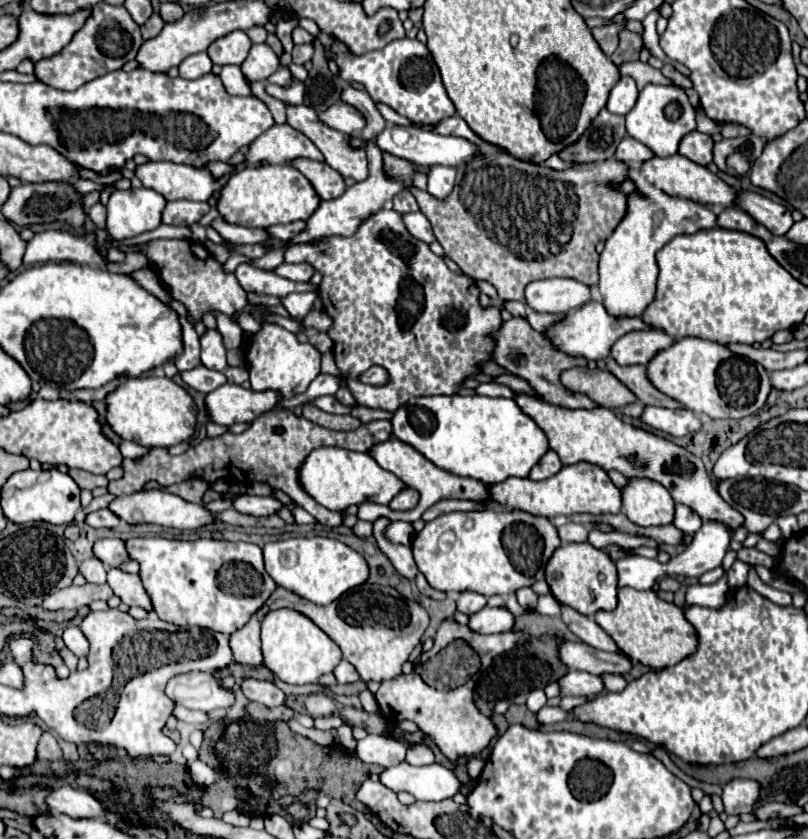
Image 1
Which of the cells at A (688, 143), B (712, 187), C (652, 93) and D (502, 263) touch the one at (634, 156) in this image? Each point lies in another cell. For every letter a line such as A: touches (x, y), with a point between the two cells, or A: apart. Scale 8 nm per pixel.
A: apart
B: touches (645, 159)
C: touches (642, 143)
D: touches (620, 161)

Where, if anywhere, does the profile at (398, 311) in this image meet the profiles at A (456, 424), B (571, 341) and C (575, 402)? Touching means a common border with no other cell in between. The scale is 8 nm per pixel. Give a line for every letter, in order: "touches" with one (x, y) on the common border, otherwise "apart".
A: touches (425, 395)
B: apart
C: touches (495, 341)

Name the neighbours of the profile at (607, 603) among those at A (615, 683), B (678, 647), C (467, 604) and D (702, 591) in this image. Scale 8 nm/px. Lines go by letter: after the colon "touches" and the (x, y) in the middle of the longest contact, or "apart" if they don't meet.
A: apart
B: touches (612, 608)
C: apart
D: apart

